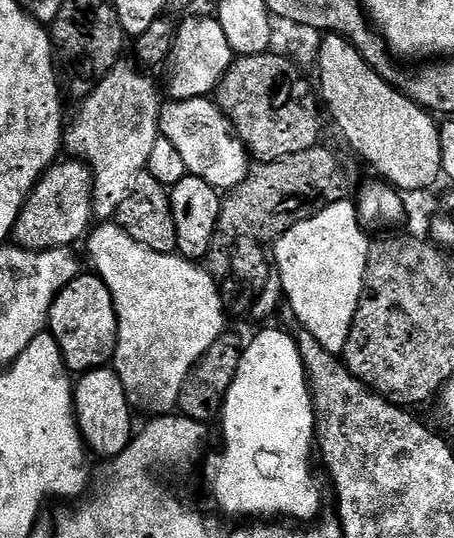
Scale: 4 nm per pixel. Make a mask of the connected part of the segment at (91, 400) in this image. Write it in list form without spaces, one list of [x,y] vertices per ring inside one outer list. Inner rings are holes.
[[[112,368],[91,369],[88,373],[80,374],[75,381],[73,407],[77,428],[92,452],[94,449],[99,456],[114,459],[128,447],[135,434],[135,413],[123,391],[123,383],[119,383],[119,375]]]

